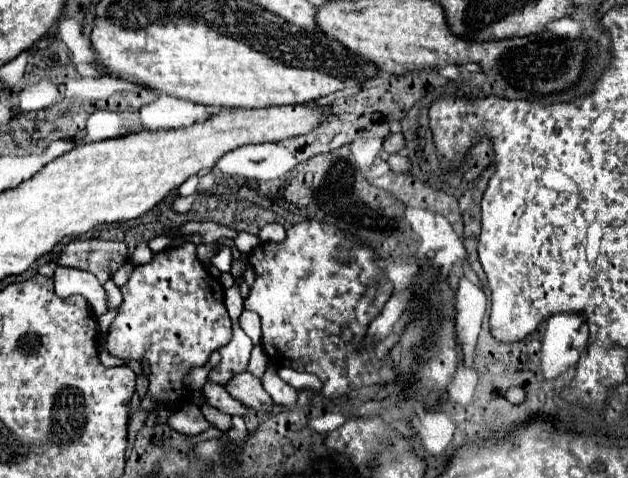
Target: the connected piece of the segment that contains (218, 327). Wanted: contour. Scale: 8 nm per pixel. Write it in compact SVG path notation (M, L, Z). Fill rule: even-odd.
M182 243L156 253L146 265L136 265L120 291L124 301L108 329L106 351L120 359L148 361L150 385L146 395L158 405L168 405L168 409L188 405L190 391L184 377L192 367L208 363L210 353L232 339L220 279L212 277L198 261L194 243Z

